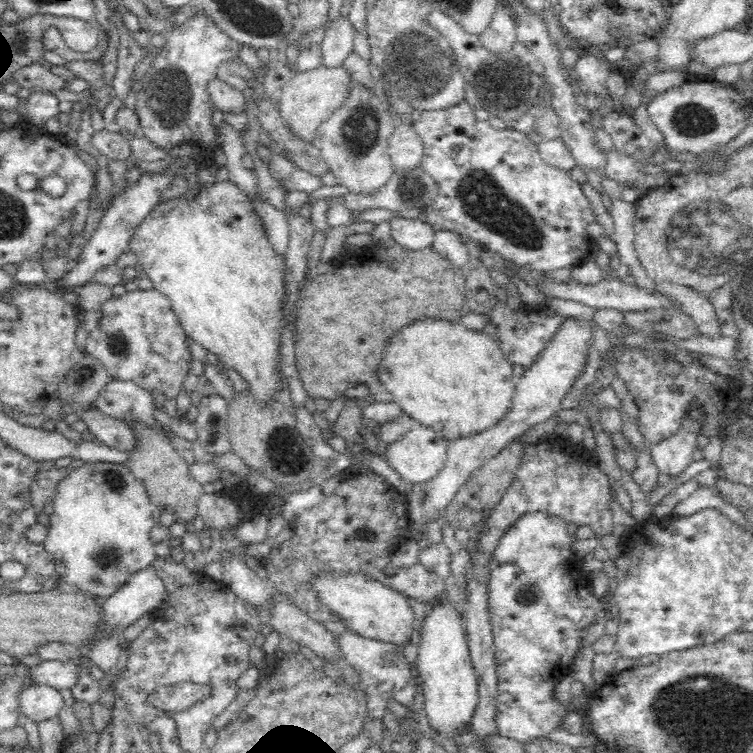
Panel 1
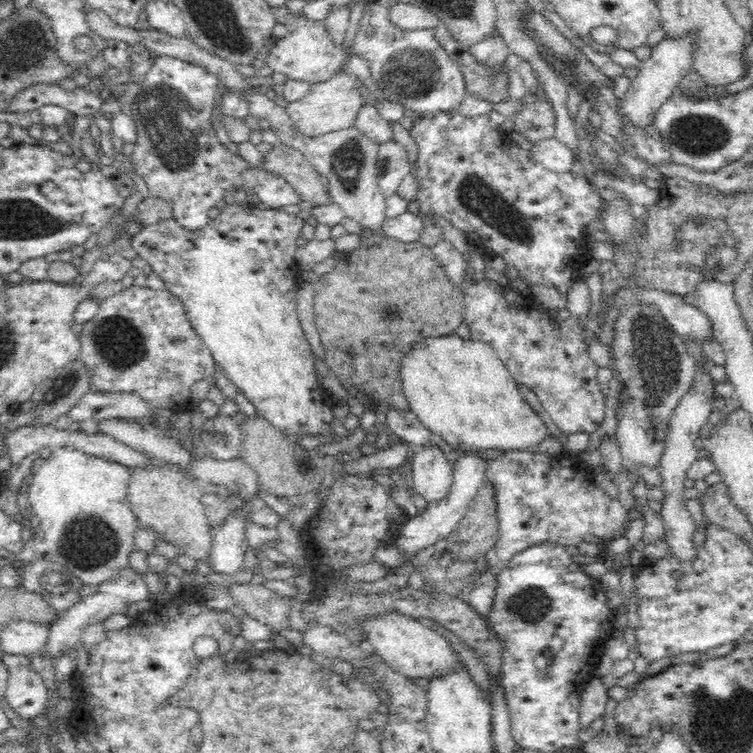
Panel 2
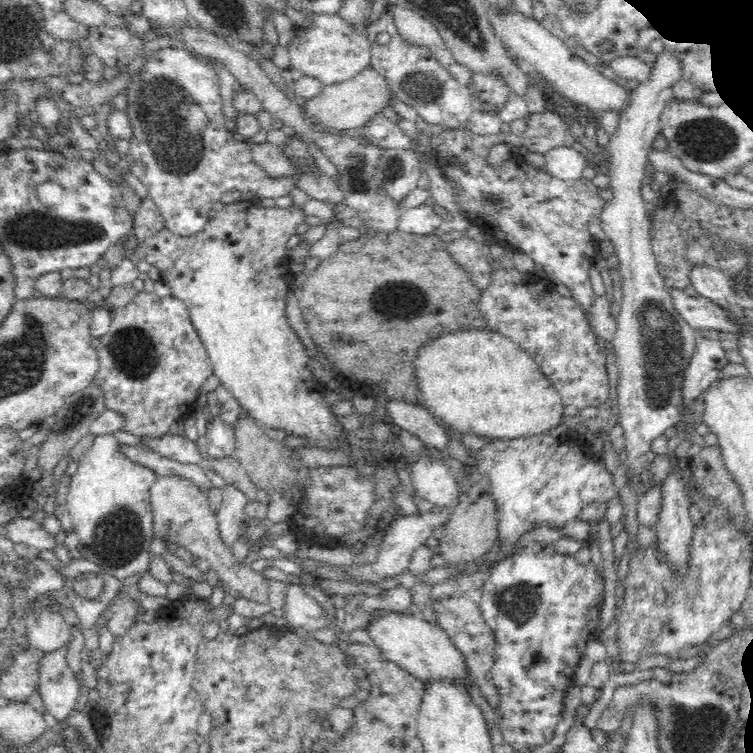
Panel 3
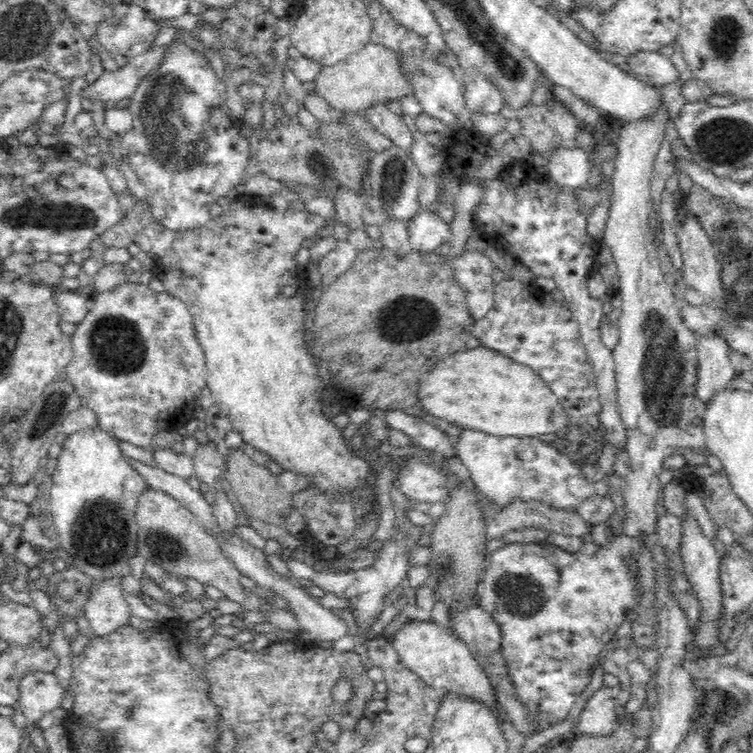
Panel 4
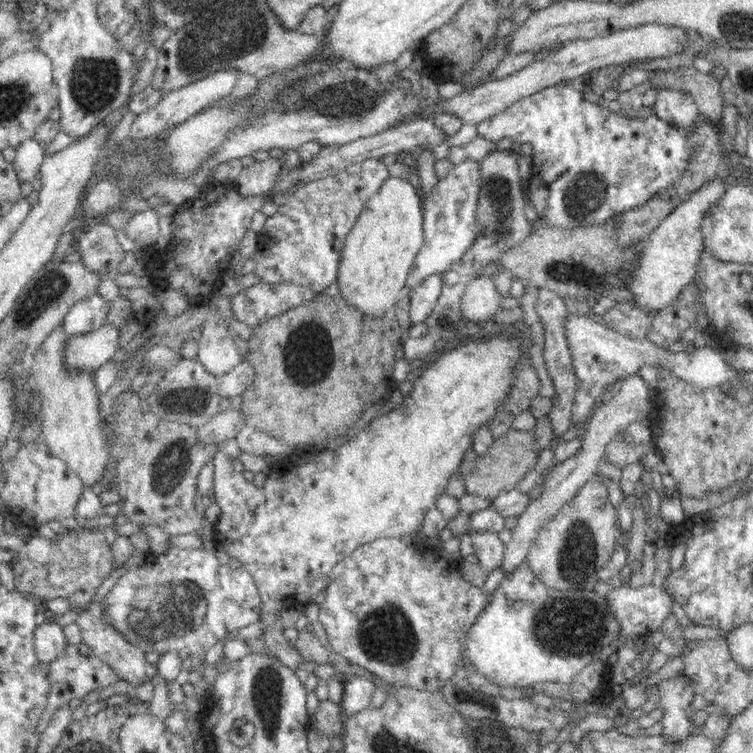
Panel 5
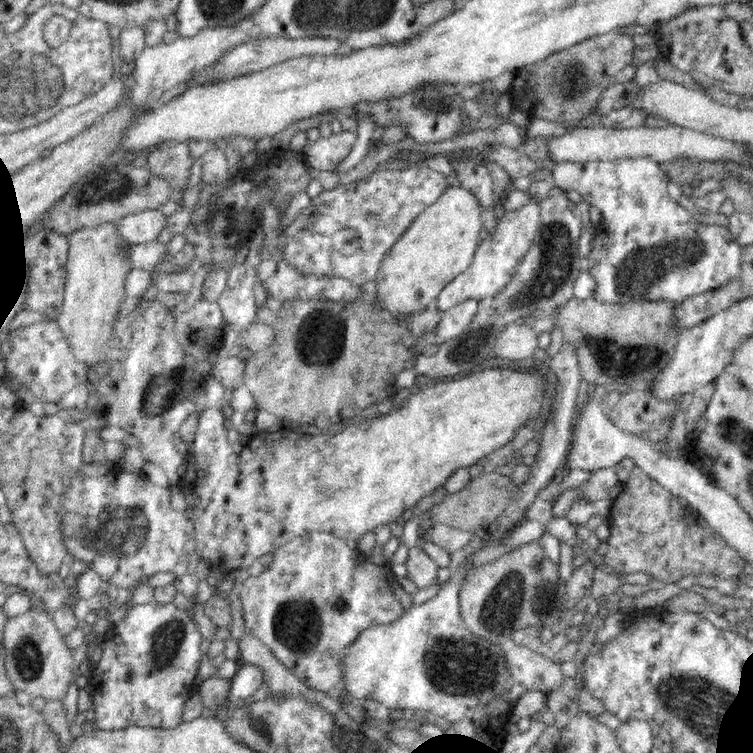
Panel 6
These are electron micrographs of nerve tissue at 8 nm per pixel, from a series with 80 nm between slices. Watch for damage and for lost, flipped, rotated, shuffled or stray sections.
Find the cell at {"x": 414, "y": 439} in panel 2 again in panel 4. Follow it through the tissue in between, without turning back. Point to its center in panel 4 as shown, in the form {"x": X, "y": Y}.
{"x": 428, "y": 436}

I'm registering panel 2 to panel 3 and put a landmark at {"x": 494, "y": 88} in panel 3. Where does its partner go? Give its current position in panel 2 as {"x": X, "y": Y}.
{"x": 491, "y": 70}

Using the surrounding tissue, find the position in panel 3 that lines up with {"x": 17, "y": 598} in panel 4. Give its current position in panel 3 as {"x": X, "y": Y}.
{"x": 41, "y": 596}

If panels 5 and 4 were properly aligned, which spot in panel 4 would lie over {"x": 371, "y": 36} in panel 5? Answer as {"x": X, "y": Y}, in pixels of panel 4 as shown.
{"x": 726, "y": 416}

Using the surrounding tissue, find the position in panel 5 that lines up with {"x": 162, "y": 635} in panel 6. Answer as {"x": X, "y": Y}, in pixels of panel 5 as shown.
{"x": 260, "y": 683}

